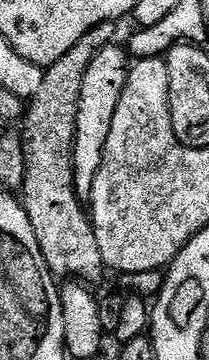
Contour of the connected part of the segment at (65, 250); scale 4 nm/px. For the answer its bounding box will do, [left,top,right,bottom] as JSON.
[21,22,116,284]

